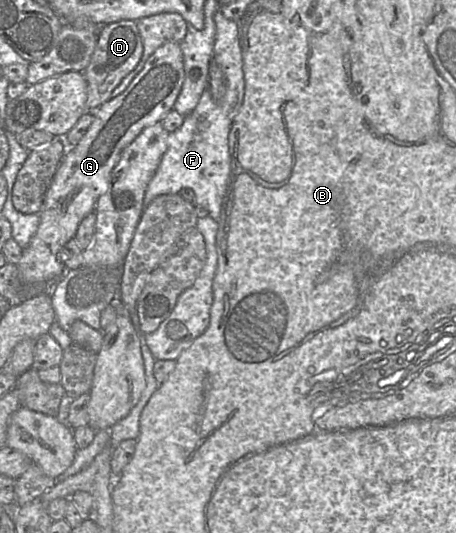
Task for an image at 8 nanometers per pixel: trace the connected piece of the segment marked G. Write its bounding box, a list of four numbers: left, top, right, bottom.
[17,42,185,283]

